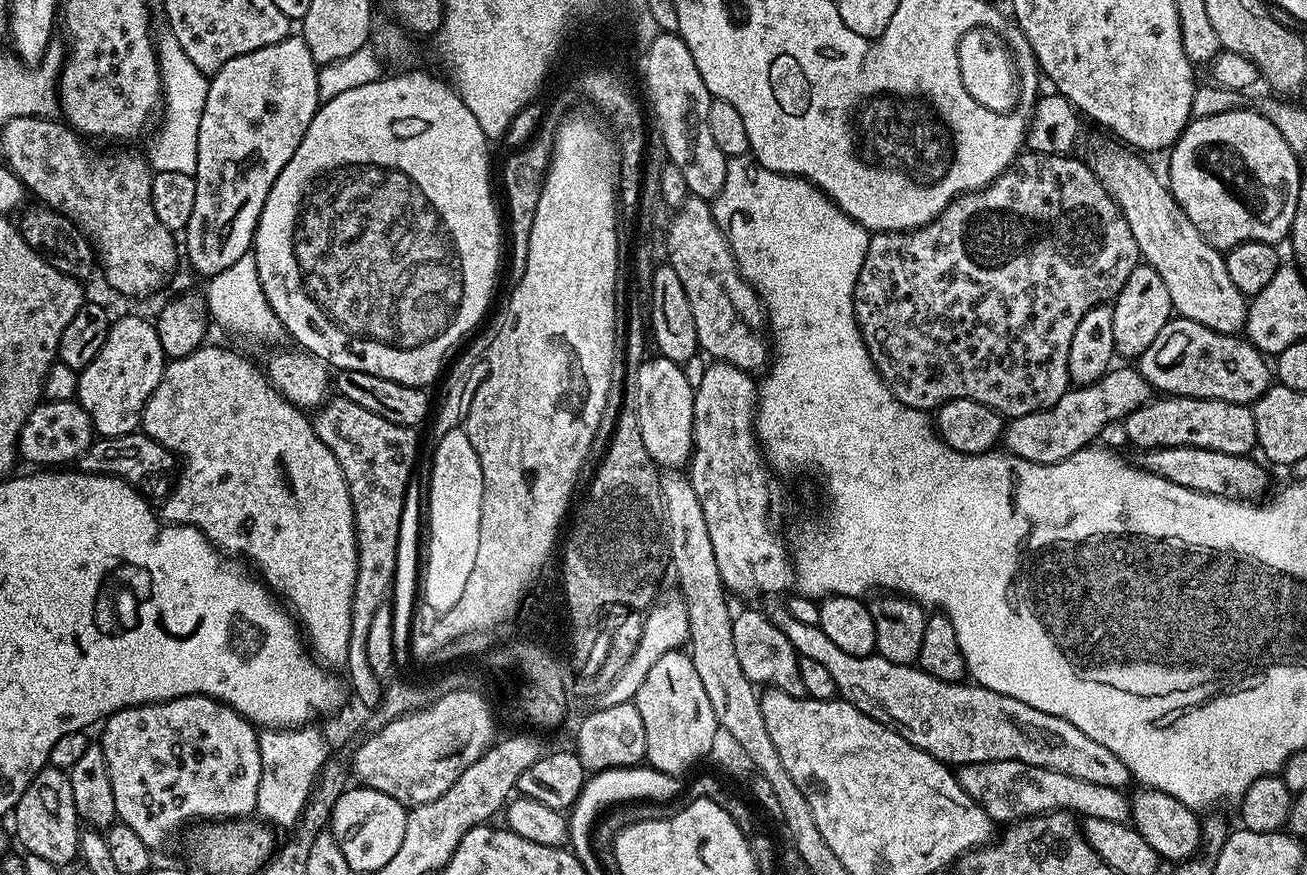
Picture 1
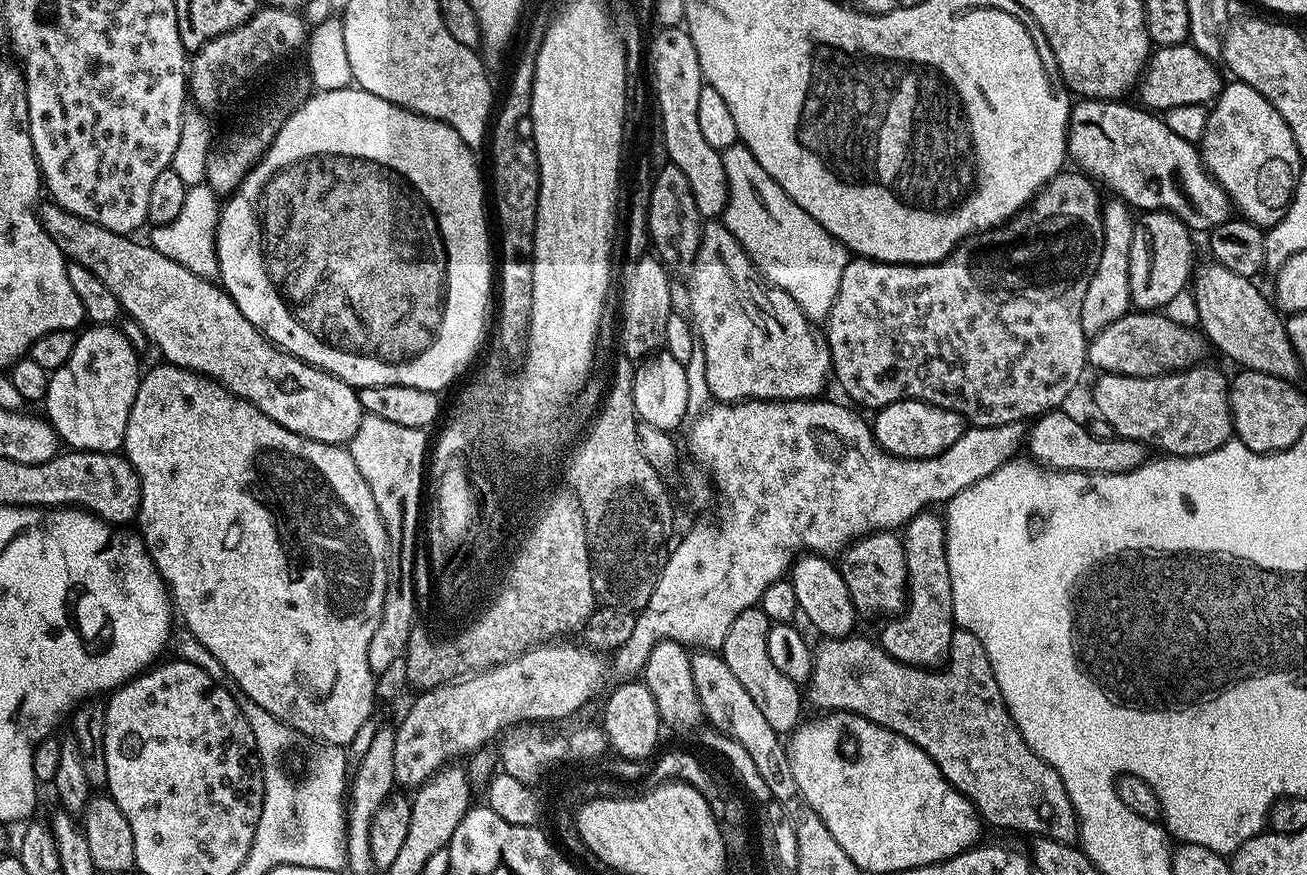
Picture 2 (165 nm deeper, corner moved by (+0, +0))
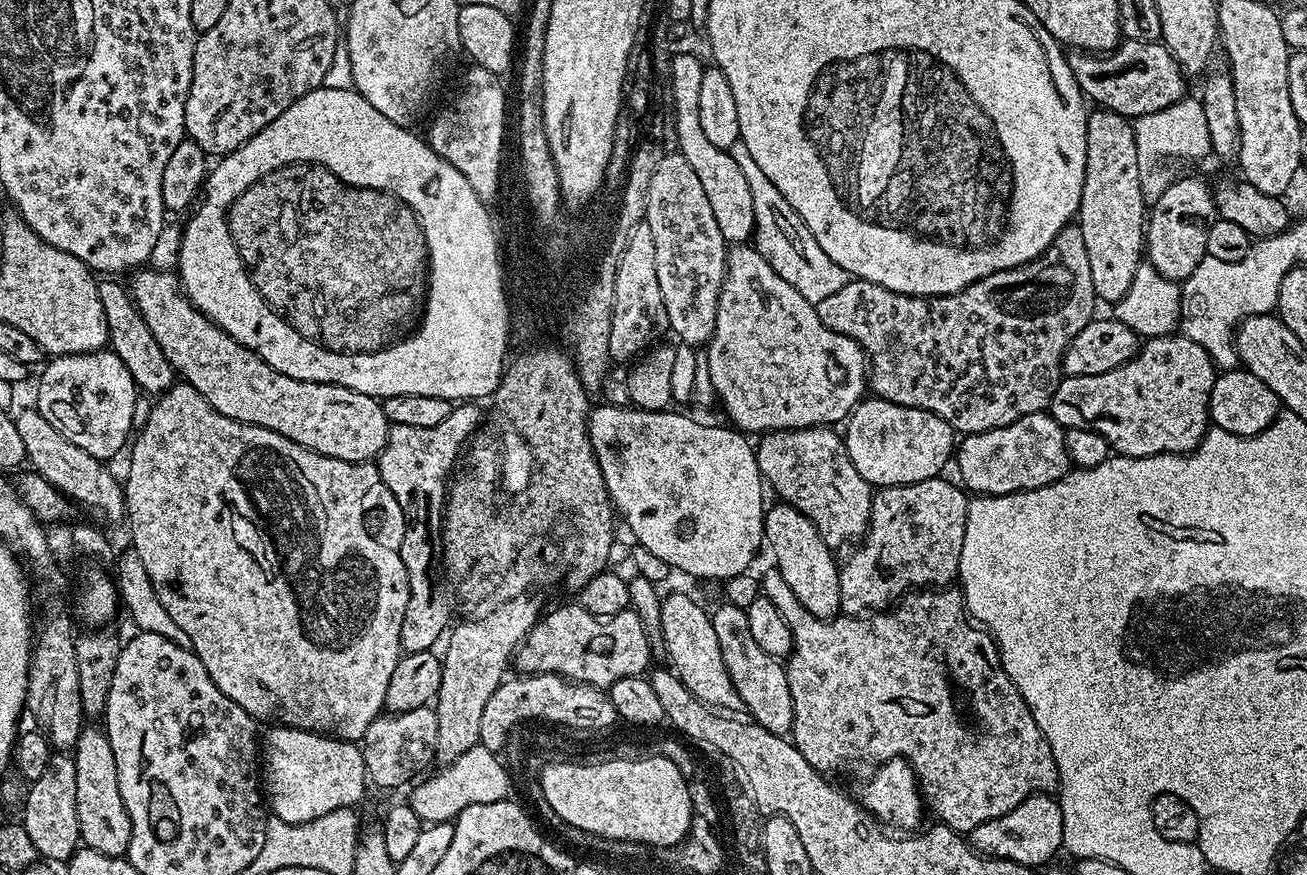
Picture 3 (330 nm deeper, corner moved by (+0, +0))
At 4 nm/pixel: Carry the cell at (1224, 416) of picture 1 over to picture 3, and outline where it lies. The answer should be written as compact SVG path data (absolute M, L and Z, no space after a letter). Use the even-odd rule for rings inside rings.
M1182 334L1154 336L1143 341L1136 356L1124 365L1090 377L1065 375L1054 390L1050 414L1060 427L1094 430L1106 438L1109 449L1121 456L1160 456L1163 452L1195 452L1210 427L1208 407L1218 369L1210 354Z

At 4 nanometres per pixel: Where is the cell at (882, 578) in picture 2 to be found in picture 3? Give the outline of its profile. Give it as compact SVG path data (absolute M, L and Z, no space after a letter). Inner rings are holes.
M821 426L818 428L786 428L783 430L777 430L774 432L763 433L759 437L758 443L755 445L756 449L756 461L760 467L760 475L764 478L764 483L769 489L772 488L777 492L779 499L783 503L788 504L791 508L796 508L806 518L812 520L812 524L818 530L818 534L822 538L822 542L826 542L826 546L833 550L839 550L843 546L844 540L852 540L856 542L863 537L864 533L868 530L868 519L870 518L870 510L872 509L872 498L874 495L873 485L866 482L866 478L862 478L862 474L858 474L858 470L854 470L854 462L850 462L850 454L846 450L844 445L843 435L832 426Z

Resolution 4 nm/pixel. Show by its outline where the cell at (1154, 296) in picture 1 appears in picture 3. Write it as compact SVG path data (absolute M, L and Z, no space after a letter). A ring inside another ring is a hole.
M1184 176L1169 184L1167 190L1151 205L1156 216L1192 216L1192 220L1156 220L1156 236L1152 236L1152 249L1146 252L1147 263L1160 272L1168 272L1168 264L1194 264L1200 261L1200 220L1211 224L1217 219L1216 201L1209 195L1210 188L1196 176Z

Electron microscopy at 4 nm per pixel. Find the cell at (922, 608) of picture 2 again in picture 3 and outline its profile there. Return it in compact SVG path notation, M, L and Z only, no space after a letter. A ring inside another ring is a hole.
M937 478L913 484L899 484L879 489L873 495L868 530L855 545L848 561L839 565L840 611L845 616L863 616L873 610L895 605L913 590L936 590L957 579L962 558L962 542L966 538L969 493L959 483Z

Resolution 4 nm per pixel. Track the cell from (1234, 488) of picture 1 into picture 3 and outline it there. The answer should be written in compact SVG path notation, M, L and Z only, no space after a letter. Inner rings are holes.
M1047 411L1026 414L1022 418L1018 418L1018 422L1010 422L1010 426L1002 426L985 432L973 432L965 435L961 440L964 441L961 444L959 441L954 452L954 468L956 464L957 470L960 471L959 483L972 494L1001 496L1011 492L1034 490L1058 482L1070 471L1064 429Z

